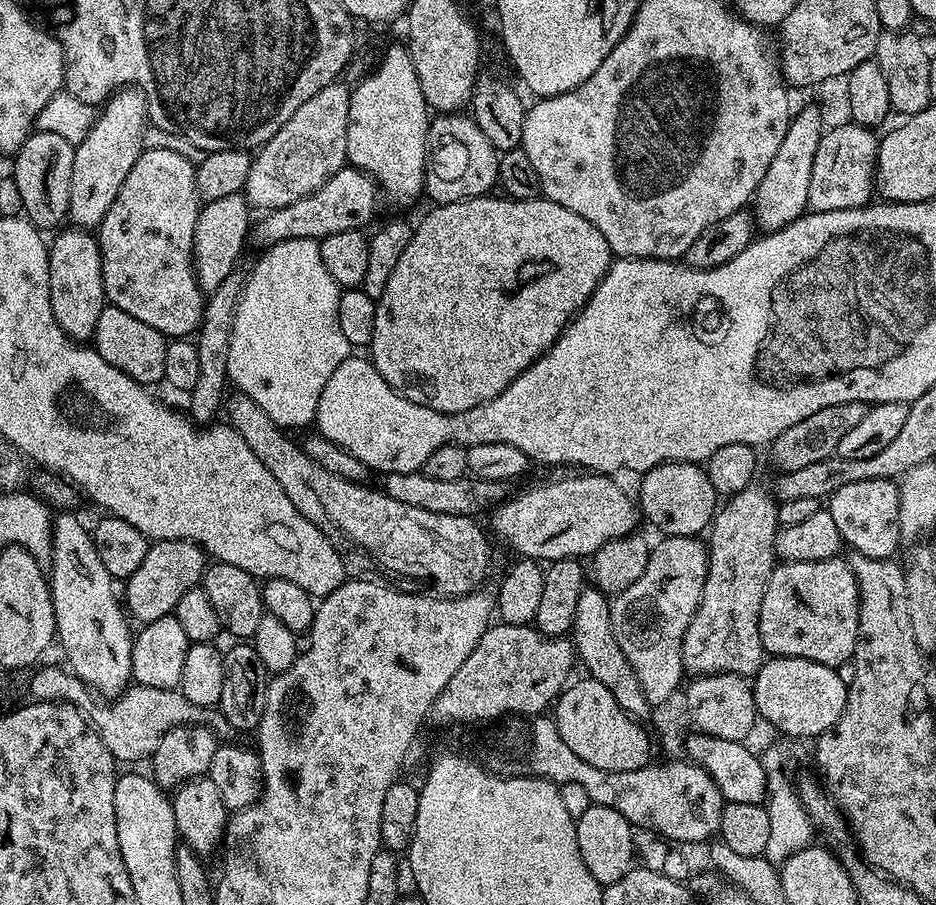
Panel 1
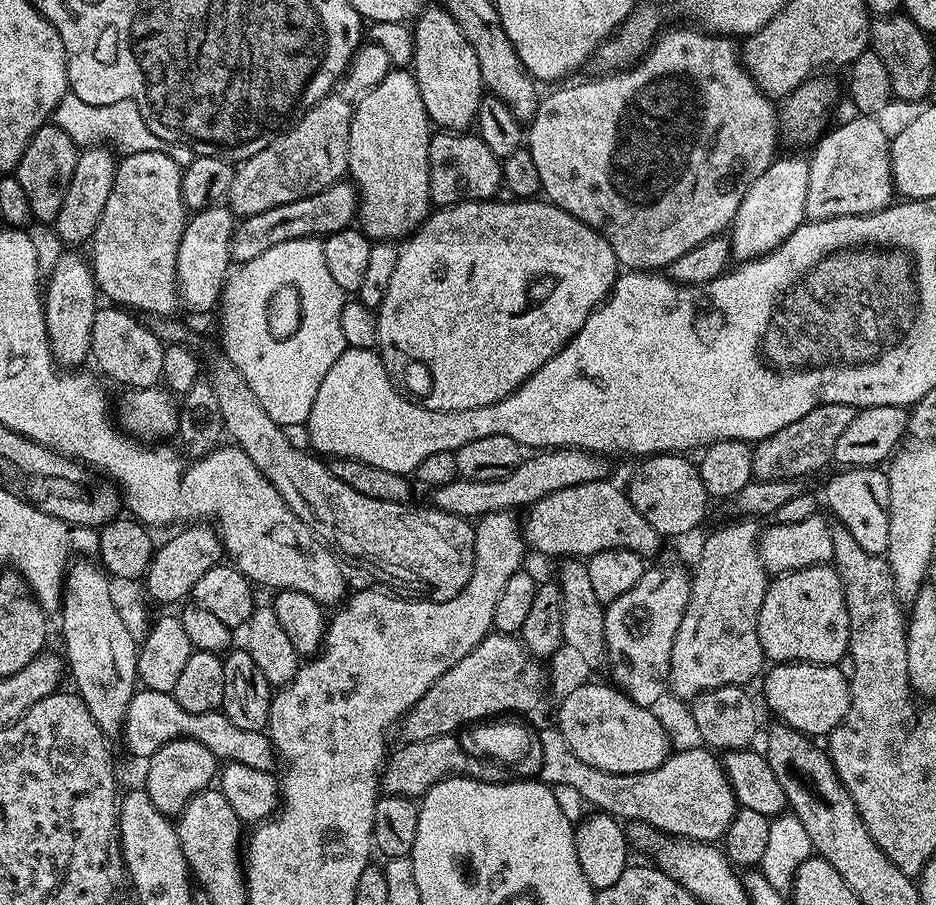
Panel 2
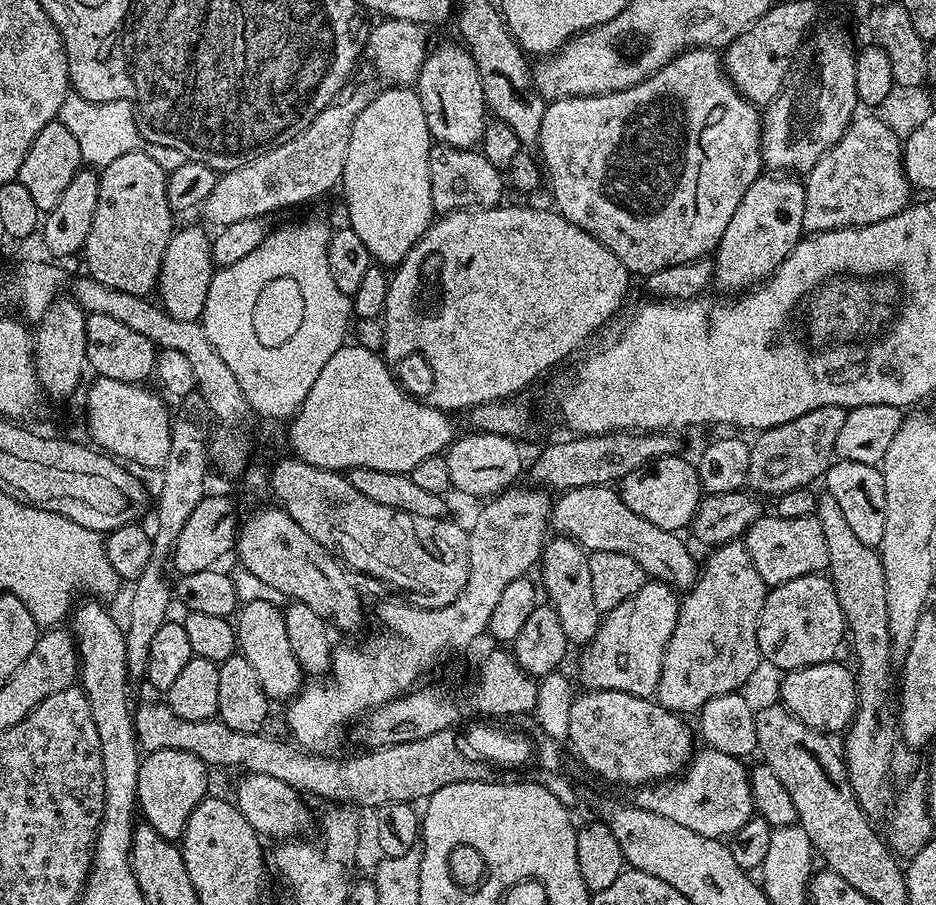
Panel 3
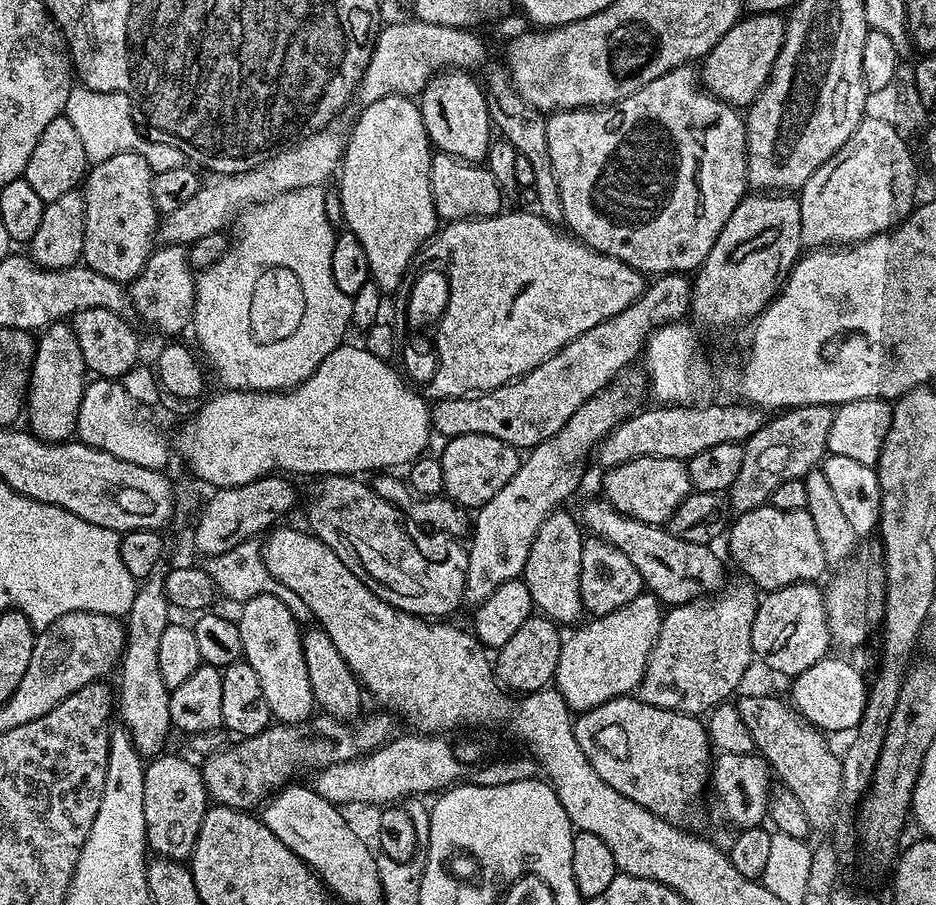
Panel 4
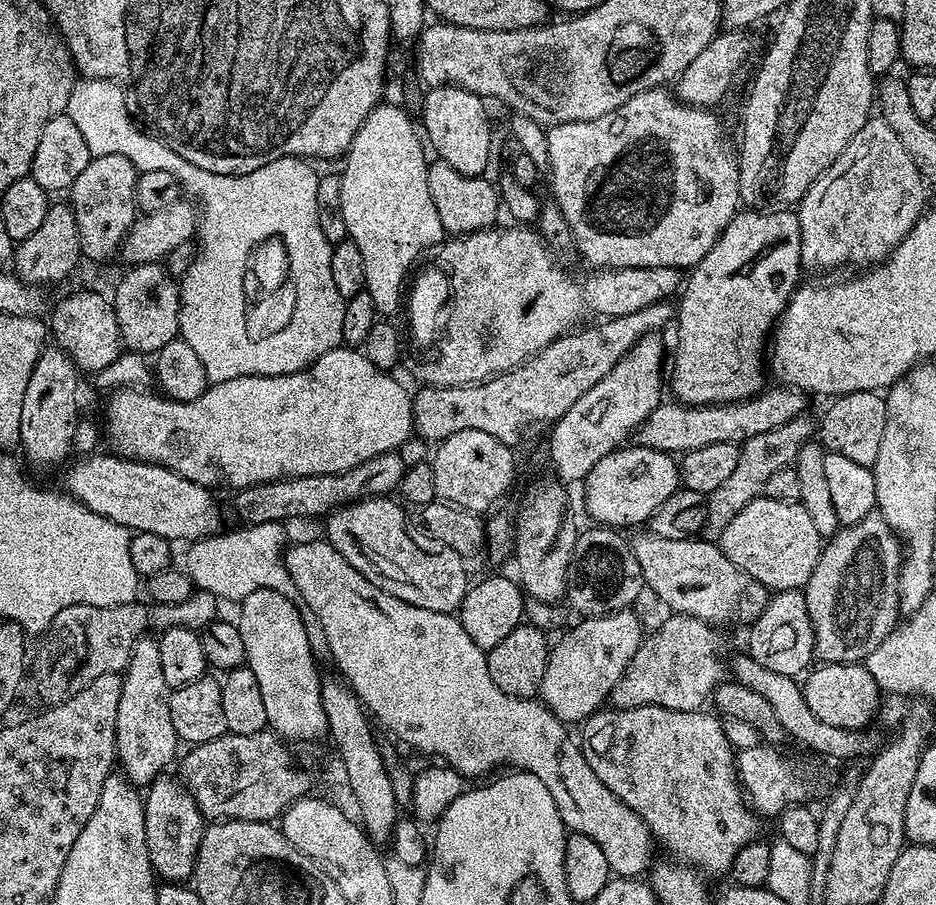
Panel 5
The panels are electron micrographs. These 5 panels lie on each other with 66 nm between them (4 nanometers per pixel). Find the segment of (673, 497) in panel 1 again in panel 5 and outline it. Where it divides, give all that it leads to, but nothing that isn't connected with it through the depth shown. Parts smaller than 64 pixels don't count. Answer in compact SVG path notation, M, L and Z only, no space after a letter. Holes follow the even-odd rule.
M621 446L606 454L582 481L584 508L595 523L617 530L632 528L635 524L647 525L660 509L662 502L681 487L679 463L669 453L653 448Z

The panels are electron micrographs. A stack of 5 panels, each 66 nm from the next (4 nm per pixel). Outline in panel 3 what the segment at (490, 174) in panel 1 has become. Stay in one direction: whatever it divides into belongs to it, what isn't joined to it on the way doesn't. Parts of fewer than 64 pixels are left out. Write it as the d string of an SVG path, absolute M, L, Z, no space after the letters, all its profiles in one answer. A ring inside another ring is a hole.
M433 143L430 150L430 198L436 214L462 212L465 208L495 208L501 203L506 180L480 153L470 148L455 148L449 144Z

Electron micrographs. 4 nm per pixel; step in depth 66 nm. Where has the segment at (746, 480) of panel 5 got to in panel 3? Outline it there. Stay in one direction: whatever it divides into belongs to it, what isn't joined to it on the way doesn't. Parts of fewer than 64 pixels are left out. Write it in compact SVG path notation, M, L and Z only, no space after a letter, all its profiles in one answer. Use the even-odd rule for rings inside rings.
M822 406L794 418L782 426L763 429L750 444L750 470L747 487L761 497L775 498L795 488L815 485L828 471L836 456L838 430L846 422L845 409L838 406Z

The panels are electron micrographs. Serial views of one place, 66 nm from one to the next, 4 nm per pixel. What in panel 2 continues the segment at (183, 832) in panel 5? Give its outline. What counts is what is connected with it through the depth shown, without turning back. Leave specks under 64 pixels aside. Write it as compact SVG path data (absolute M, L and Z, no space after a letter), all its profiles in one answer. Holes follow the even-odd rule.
M171 740L166 742L150 757L147 757L148 769L144 772L143 791L147 792L150 802L158 806L158 810L163 816L169 818L179 817L184 811L184 807L194 798L194 794L205 791L208 784L217 779L218 761L202 742L193 740Z

